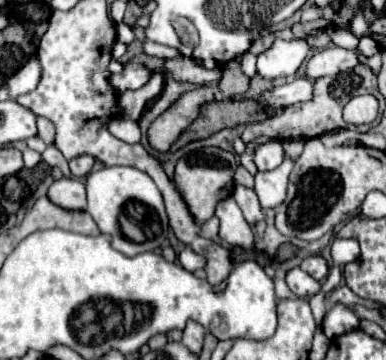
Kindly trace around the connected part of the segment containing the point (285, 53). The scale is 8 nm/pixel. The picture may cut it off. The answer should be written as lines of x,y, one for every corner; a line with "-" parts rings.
274,40
268,50
258,54
258,76
292,76
310,56
312,46
304,40

